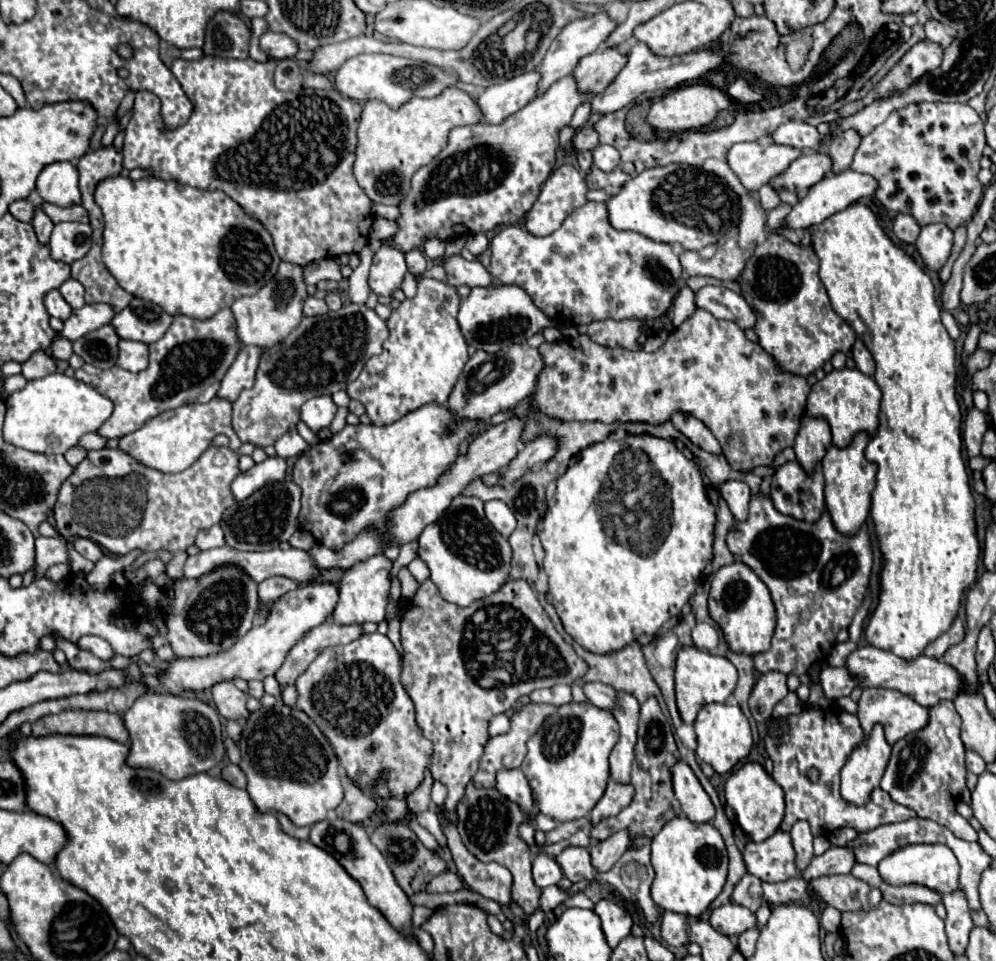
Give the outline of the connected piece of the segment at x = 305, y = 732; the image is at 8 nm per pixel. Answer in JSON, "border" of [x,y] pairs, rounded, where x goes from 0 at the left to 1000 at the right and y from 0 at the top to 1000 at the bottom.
{"border":[[[279,729],[275,736],[261,736],[251,742],[241,771],[241,800],[249,811],[249,827],[261,846],[283,846],[295,858],[315,858],[323,854],[331,842],[337,842],[345,829],[345,821],[339,809],[339,790],[335,779],[331,777],[325,763],[317,757],[317,752],[301,738],[287,736]]]}

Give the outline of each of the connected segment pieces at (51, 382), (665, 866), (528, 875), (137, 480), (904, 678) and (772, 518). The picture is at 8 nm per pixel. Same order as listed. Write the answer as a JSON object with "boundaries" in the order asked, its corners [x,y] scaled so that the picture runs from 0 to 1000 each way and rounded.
{"boundaries":[[[[52,388],[42,394],[28,396],[24,405],[14,407],[6,415],[6,438],[4,438],[4,459],[14,465],[22,465],[36,471],[66,471],[78,461],[78,457],[98,444],[112,432],[112,417],[100,411],[94,403],[66,392],[62,388]]],[[[691,850],[673,852],[655,873],[653,896],[659,906],[655,919],[655,935],[665,948],[703,954],[723,931],[729,919],[731,888],[723,867],[713,856],[701,858]]],[[[476,815],[468,819],[468,827],[462,834],[460,842],[460,867],[466,875],[466,879],[482,894],[482,896],[496,896],[512,904],[516,913],[516,923],[514,923],[514,933],[516,938],[526,946],[528,952],[534,952],[540,944],[540,933],[542,925],[536,921],[534,915],[534,886],[532,881],[520,871],[520,858],[530,854],[530,848],[512,831],[502,827],[498,821],[480,821]]],[[[245,461],[239,469],[233,469],[229,465],[209,465],[195,484],[175,494],[145,486],[120,467],[88,469],[88,473],[74,486],[72,494],[62,503],[58,511],[58,519],[54,525],[54,538],[58,550],[62,553],[64,559],[88,559],[114,578],[127,578],[133,571],[143,571],[143,573],[169,571],[175,575],[171,600],[177,602],[183,598],[183,588],[189,580],[187,569],[195,567],[197,555],[217,546],[223,534],[235,523],[235,517],[231,513],[231,503],[241,492],[239,478],[241,473],[253,473],[253,469],[255,463],[251,461]]],[[[876,671],[857,675],[851,684],[849,684],[849,696],[853,700],[853,704],[861,707],[863,715],[886,715],[886,717],[898,717],[904,719],[912,725],[916,725],[920,732],[924,732],[926,736],[936,736],[946,727],[960,727],[962,721],[970,719],[970,721],[984,721],[984,709],[980,709],[980,713],[970,715],[968,704],[958,696],[952,694],[952,690],[944,690],[938,684],[930,684],[924,682],[918,688],[910,688],[900,684],[896,677],[888,677]]],[[[759,513],[753,519],[753,534],[749,542],[739,542],[729,559],[733,575],[747,588],[751,588],[773,613],[775,625],[779,630],[779,657],[775,663],[775,673],[769,680],[757,682],[757,694],[763,700],[783,698],[787,702],[805,702],[819,688],[831,684],[835,673],[839,671],[839,661],[843,655],[855,648],[857,638],[863,634],[871,605],[876,594],[876,571],[869,548],[865,548],[859,557],[851,559],[837,550],[831,534],[823,538],[821,544],[801,542],[797,538],[785,536],[777,530],[775,519],[771,515]]]]}

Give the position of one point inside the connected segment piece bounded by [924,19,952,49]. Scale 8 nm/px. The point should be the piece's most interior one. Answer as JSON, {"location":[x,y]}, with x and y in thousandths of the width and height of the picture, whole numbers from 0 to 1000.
{"location":[939,33]}

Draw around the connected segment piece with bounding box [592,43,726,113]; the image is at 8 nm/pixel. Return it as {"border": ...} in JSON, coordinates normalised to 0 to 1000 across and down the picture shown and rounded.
{"border":[[[639,45],[631,53],[631,66],[618,78],[618,82],[612,86],[612,91],[606,97],[594,101],[594,116],[596,118],[614,118],[614,116],[629,111],[633,105],[637,105],[641,99],[645,99],[649,95],[661,95],[661,93],[669,95],[669,93],[677,93],[689,84],[705,82],[709,76],[719,74],[725,68],[727,59],[729,59],[729,55],[725,49],[697,53],[697,55],[683,57],[683,59],[661,59],[647,45]]]}

